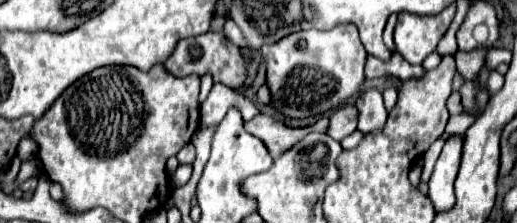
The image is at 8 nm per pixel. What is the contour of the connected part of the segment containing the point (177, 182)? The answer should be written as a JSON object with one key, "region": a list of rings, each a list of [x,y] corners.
{"region":[[[180,164],[171,177],[174,185],[179,187],[186,184],[191,177],[192,170],[191,164]]]}

